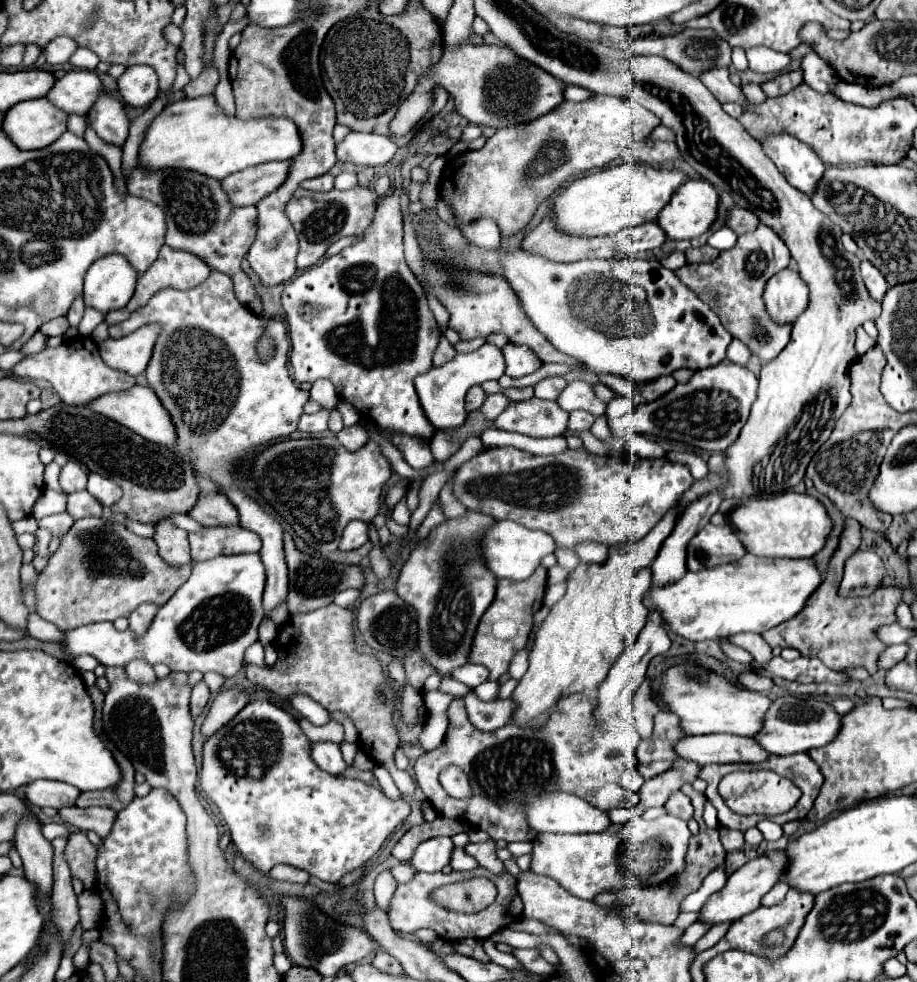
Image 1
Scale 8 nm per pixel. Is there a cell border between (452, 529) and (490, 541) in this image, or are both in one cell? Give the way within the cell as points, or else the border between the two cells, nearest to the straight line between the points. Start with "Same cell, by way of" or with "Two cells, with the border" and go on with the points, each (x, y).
Two cells, with the border (496, 521), (478, 539), (478, 551), (480, 551), (480, 557), (485, 568), (488, 568), (489, 572), (492, 572), (493, 576), (496, 576), (498, 579)

